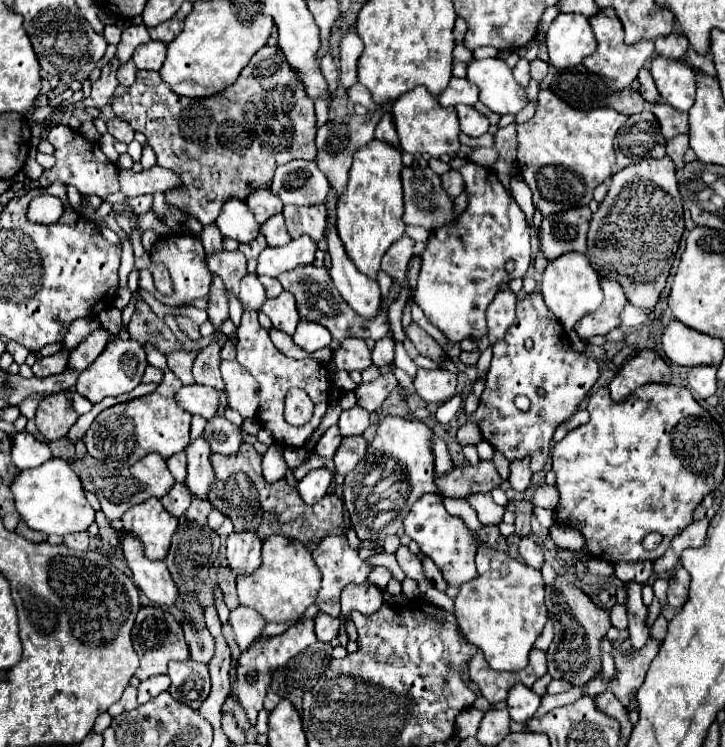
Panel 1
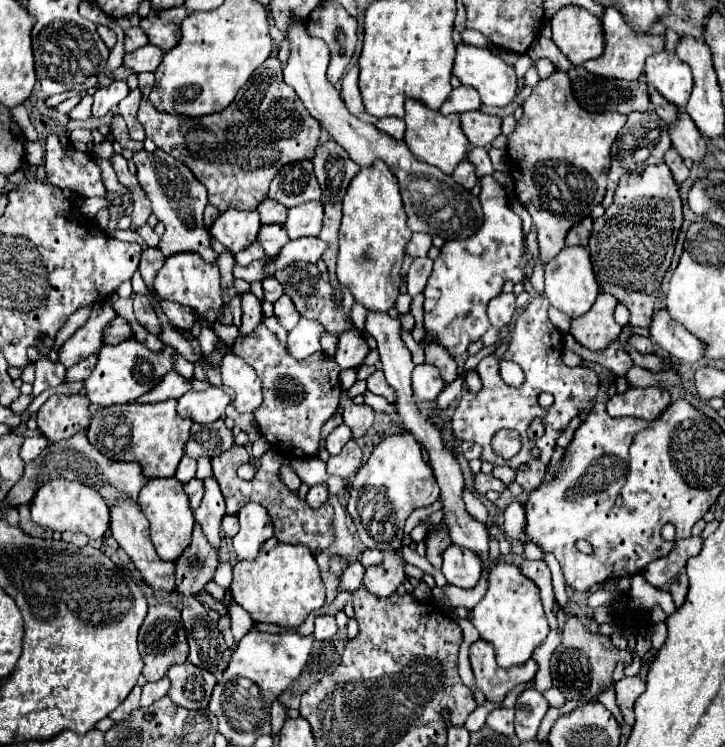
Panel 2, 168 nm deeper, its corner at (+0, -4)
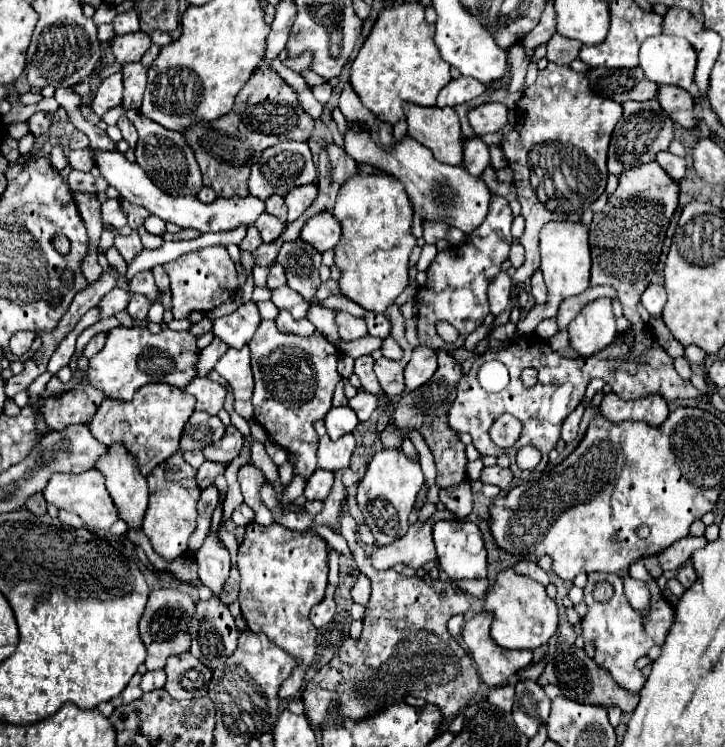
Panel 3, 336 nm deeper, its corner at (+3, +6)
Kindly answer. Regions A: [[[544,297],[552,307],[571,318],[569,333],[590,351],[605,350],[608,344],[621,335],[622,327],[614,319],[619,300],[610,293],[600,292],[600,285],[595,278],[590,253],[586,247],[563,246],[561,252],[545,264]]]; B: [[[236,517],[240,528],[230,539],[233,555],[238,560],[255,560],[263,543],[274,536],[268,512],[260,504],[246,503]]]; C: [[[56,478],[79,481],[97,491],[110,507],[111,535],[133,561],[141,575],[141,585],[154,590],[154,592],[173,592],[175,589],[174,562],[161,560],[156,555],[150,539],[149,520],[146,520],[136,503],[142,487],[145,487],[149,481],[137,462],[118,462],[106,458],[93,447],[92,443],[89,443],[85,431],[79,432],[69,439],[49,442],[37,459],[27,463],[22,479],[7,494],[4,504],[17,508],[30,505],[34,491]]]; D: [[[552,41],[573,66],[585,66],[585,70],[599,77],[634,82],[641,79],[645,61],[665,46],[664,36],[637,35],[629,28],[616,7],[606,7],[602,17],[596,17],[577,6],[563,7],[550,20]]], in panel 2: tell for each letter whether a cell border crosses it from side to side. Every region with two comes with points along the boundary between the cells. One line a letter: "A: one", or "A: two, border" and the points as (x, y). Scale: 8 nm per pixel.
A: two, border (600, 292), (588, 311), (571, 320)
B: one
C: two, border (135, 502), (122, 496), (112, 507)
D: two, border (600, 17), (604, 38), (602, 53), (595, 58), (591, 58), (584, 65)

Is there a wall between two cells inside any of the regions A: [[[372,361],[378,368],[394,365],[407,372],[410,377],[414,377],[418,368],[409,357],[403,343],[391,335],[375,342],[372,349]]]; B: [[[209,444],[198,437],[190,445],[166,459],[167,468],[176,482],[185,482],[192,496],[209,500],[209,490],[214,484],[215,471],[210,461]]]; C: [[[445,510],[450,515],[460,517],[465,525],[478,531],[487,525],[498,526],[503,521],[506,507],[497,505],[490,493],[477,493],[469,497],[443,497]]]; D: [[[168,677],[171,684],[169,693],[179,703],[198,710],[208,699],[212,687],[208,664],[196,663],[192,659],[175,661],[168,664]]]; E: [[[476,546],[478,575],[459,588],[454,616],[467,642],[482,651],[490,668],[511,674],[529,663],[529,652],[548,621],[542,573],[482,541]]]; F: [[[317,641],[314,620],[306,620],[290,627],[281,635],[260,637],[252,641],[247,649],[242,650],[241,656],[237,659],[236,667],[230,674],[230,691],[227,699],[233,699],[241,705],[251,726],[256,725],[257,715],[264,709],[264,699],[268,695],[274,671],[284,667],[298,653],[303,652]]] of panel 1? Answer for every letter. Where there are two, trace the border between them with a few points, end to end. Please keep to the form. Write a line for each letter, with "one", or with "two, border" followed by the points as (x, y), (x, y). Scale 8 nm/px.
A: two, border (392, 337), (391, 340), (394, 343), (393, 364)
B: two, border (184, 449), (187, 462), (185, 481)
C: two, border (466, 498), (468, 504), (476, 512), (476, 516), (484, 525)
D: one
E: one
F: one

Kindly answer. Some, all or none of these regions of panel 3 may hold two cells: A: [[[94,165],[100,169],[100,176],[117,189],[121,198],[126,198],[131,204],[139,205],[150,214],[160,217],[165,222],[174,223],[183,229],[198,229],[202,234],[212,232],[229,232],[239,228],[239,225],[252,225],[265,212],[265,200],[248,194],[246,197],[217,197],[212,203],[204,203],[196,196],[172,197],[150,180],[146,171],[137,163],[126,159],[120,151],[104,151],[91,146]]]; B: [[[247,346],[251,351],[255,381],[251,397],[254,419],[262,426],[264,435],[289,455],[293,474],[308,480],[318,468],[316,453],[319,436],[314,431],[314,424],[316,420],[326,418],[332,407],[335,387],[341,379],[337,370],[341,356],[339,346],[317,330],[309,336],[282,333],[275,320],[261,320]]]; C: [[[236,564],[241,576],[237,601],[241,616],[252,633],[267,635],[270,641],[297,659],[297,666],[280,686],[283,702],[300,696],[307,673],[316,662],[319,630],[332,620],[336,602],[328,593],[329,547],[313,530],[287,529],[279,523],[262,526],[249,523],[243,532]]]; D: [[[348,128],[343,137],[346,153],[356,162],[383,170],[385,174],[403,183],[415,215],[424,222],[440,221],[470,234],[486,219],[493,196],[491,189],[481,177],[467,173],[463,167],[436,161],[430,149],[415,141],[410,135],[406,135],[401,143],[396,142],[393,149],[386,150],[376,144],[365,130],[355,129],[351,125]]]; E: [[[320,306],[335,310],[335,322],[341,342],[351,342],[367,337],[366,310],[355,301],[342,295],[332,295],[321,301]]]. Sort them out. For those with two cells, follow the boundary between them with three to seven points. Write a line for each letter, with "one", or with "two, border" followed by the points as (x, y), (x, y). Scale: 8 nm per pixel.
A: one
B: one
C: two, border (326, 593), (310, 610), (308, 616), (318, 630)
D: one
E: two, border (335, 310), (344, 310), (364, 319)

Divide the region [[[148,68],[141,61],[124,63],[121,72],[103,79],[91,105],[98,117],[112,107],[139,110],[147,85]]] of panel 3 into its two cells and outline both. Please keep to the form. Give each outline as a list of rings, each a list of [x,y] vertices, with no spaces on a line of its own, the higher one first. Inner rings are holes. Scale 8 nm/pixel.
[[[141,61],[124,63],[121,67],[123,81],[122,108],[139,110],[147,85],[148,68]]]
[[[119,72],[101,81],[98,91],[95,93],[91,109],[98,117],[102,118],[106,111],[112,109],[112,107],[120,106],[122,100],[123,81],[122,72]]]

